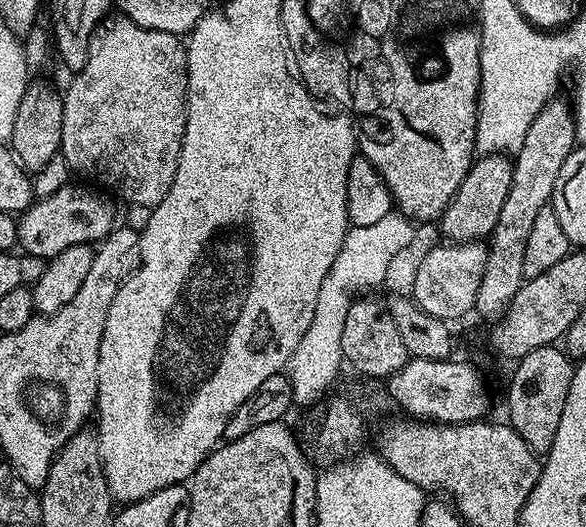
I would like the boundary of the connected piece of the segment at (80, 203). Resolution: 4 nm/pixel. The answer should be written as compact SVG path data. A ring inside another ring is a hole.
M66 184L54 191L54 195L33 200L31 207L19 214L16 222L16 240L19 248L24 248L23 252L27 256L50 259L66 251L66 247L95 246L117 228L117 202L107 192L91 184L80 184L84 185Z

